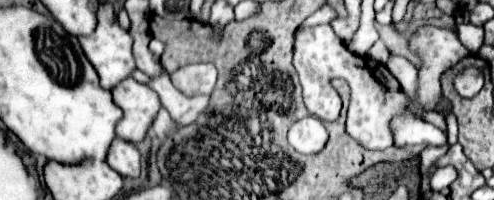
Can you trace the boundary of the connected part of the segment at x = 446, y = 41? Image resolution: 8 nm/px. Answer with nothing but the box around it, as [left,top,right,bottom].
[408,26,472,112]

